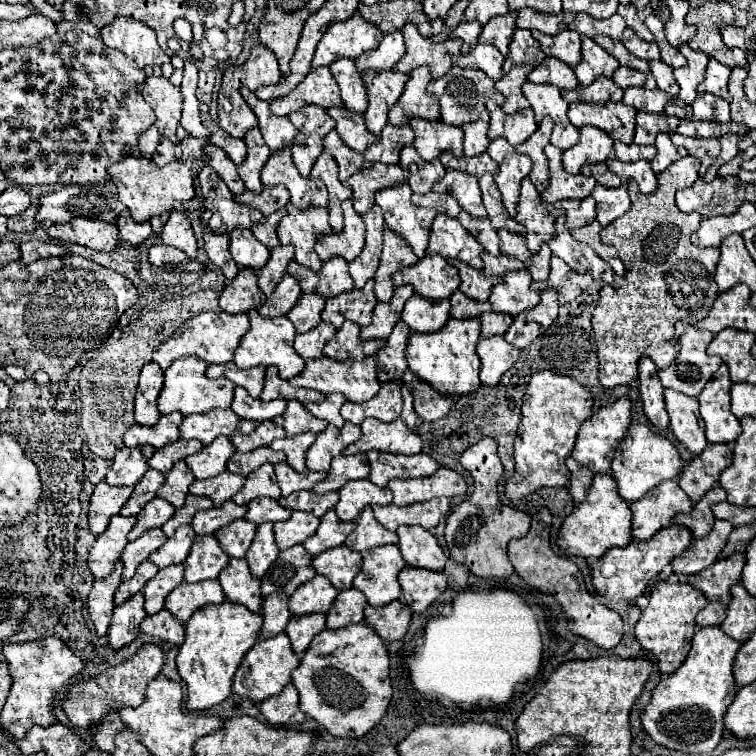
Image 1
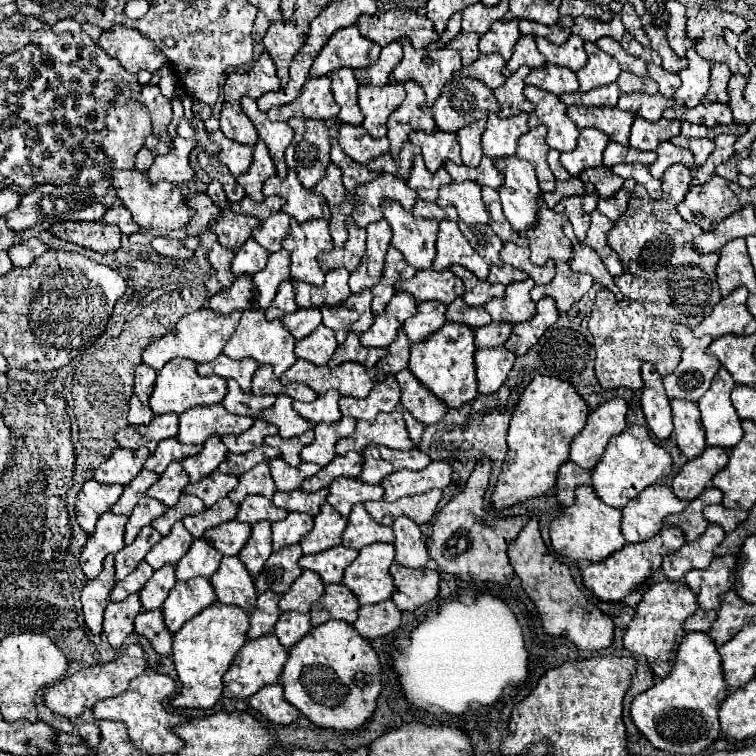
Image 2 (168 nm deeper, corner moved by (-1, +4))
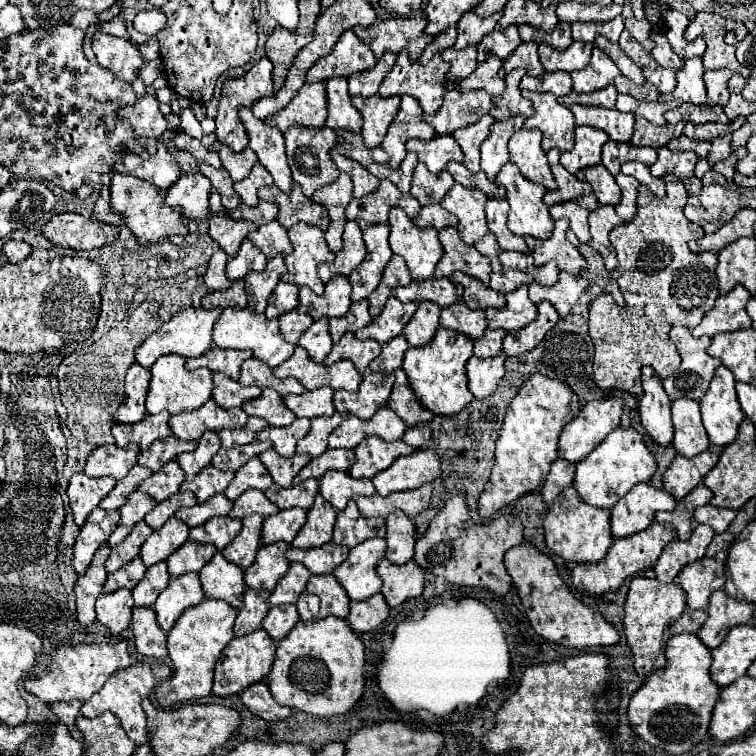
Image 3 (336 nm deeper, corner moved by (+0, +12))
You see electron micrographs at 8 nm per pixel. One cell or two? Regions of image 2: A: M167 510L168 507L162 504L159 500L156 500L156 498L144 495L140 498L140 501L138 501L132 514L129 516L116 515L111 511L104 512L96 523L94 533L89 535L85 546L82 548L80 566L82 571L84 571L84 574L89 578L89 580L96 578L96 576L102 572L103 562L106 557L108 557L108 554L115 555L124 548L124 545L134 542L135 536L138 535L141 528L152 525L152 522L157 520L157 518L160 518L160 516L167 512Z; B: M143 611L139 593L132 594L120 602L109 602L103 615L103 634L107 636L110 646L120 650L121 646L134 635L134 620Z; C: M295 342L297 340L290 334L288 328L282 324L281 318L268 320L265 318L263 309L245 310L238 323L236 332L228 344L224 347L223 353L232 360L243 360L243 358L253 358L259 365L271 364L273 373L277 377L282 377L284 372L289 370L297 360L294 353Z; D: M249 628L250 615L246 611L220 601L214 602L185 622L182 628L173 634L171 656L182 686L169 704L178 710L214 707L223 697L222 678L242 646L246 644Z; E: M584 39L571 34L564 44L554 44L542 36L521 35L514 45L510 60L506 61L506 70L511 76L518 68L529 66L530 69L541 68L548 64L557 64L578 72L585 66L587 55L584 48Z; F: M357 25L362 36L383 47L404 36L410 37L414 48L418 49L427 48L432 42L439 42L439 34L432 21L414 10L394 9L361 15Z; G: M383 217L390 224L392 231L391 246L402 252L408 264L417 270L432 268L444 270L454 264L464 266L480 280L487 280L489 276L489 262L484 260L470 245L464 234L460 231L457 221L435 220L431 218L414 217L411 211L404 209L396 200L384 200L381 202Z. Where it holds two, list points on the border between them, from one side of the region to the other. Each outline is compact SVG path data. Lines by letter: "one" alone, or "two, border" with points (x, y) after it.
A: two, border (129, 516), (124, 525), (125, 544)
B: one
C: one
D: one
E: two, border (535, 36), (534, 40), (537, 49), (544, 56), (546, 63)
F: one
G: two, border (439, 221), (435, 240), (435, 255), (431, 266)

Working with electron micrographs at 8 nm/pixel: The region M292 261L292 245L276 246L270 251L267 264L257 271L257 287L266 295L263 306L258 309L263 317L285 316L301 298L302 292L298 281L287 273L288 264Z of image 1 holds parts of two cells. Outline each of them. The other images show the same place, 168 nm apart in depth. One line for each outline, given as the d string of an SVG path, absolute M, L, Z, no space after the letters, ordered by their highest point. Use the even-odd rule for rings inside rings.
M280 245L272 248L267 264L257 271L257 287L266 296L270 296L279 281L287 274L287 267L294 261L294 247L292 245Z
M287 273L277 284L275 291L266 296L263 306L258 311L267 318L285 316L294 308L301 295L298 281Z

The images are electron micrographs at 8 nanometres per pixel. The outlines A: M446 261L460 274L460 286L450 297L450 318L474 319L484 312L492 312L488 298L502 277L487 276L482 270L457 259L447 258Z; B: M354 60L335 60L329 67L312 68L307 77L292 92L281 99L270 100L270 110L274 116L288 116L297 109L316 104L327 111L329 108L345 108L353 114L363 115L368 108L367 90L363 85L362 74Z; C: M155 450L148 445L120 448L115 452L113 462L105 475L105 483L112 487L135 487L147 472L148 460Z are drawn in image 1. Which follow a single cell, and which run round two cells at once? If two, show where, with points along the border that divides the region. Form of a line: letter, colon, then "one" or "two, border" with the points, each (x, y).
A: two, border (458, 289), (472, 299), (487, 301)
B: two, border (329, 67), (328, 70), (338, 86), (338, 94), (342, 101), (342, 106)
C: one

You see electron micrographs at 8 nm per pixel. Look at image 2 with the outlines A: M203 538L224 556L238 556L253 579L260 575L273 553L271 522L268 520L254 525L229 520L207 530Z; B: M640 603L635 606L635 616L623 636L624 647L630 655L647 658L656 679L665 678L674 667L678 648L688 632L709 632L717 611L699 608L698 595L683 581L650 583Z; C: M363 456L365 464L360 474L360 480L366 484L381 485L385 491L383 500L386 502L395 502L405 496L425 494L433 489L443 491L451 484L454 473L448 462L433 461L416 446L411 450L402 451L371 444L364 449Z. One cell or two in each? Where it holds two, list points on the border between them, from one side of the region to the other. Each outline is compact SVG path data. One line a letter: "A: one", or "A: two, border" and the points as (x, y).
A: two, border (251, 525), (250, 535), (238, 555)
B: two, border (698, 607), (683, 623), (683, 628), (687, 632)
C: two, border (433, 461), (422, 469), (403, 468), (393, 471), (381, 481), (381, 484)

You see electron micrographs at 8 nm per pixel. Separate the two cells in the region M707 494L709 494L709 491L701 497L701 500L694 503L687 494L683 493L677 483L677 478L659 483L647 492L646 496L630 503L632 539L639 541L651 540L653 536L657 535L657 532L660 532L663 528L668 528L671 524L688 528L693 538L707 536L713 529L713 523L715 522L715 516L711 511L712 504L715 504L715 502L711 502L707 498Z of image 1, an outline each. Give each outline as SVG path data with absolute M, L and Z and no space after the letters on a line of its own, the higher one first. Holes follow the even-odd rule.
M677 478L659 483L646 496L630 503L632 539L651 540L657 532L671 526L676 514L689 513L693 506L694 502L683 493Z
M709 491L701 497L701 500L694 503L691 512L676 514L672 520L672 524L688 528L693 538L703 538L713 529L715 516L712 514L711 507L715 502L711 502L707 494Z

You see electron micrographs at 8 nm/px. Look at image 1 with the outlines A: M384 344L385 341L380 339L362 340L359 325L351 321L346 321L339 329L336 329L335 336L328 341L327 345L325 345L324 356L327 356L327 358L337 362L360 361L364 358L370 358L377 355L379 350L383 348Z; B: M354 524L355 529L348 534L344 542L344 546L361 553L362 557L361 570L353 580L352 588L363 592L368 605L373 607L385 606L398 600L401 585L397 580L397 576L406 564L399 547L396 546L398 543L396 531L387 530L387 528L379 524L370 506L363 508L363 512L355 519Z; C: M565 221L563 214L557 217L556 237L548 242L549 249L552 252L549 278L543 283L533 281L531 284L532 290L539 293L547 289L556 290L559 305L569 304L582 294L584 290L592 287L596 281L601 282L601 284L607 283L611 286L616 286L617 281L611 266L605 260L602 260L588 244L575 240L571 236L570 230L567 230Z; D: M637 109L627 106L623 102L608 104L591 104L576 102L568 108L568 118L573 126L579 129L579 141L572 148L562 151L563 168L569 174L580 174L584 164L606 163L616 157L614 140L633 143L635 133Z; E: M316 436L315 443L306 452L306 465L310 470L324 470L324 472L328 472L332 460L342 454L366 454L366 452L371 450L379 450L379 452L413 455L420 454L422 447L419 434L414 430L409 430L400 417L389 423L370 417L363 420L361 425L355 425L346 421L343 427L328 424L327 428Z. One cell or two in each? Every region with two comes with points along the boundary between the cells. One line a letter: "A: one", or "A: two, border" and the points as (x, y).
A: one
B: two, border (395, 545), (376, 545), (365, 549), (361, 553)
C: two, border (552, 255), (556, 255), (579, 273), (589, 273), (596, 280)
D: two, border (579, 129), (585, 125), (594, 125), (602, 129), (613, 140)
E: two, border (360, 425), (360, 438), (351, 443), (343, 453)

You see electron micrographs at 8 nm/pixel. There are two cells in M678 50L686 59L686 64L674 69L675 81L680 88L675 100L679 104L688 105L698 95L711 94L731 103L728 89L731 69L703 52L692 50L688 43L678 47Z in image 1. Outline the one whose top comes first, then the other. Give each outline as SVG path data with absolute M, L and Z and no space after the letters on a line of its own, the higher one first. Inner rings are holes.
M688 43L678 47L686 59L682 68L674 69L675 81L679 86L679 95L675 98L679 104L688 105L698 98L697 87L704 80L710 56L698 50L692 50Z
M709 58L704 80L697 87L698 95L711 94L731 103L732 97L728 89L730 73L730 68L724 66L715 58Z

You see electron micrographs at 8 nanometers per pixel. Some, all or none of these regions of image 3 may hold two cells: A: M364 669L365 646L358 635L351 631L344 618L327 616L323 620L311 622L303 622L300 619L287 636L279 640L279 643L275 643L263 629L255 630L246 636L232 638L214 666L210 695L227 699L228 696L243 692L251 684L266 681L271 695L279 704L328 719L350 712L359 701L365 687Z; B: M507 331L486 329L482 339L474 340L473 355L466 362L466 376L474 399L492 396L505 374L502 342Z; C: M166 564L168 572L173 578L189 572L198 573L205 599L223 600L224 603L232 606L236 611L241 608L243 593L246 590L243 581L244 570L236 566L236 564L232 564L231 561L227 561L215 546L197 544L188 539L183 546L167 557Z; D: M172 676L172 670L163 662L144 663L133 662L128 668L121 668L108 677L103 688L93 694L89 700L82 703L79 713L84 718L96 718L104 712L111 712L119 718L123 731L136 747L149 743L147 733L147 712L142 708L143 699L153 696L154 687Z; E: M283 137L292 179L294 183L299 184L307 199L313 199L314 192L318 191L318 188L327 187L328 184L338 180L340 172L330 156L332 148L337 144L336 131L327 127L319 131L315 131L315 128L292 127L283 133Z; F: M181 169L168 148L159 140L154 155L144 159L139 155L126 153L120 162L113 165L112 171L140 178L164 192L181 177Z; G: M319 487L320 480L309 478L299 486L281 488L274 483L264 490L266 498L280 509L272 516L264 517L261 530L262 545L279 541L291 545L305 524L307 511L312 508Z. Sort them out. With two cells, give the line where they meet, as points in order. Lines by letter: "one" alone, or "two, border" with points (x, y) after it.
A: two, border (276, 643), (273, 661), (265, 677), (266, 680)
B: two, border (501, 350), (497, 355), (490, 358), (479, 358), (476, 355), (472, 355)
C: two, border (218, 551), (207, 562), (197, 572)
D: one
E: one
F: one
G: two, border (280, 509), (298, 506), (308, 510)

